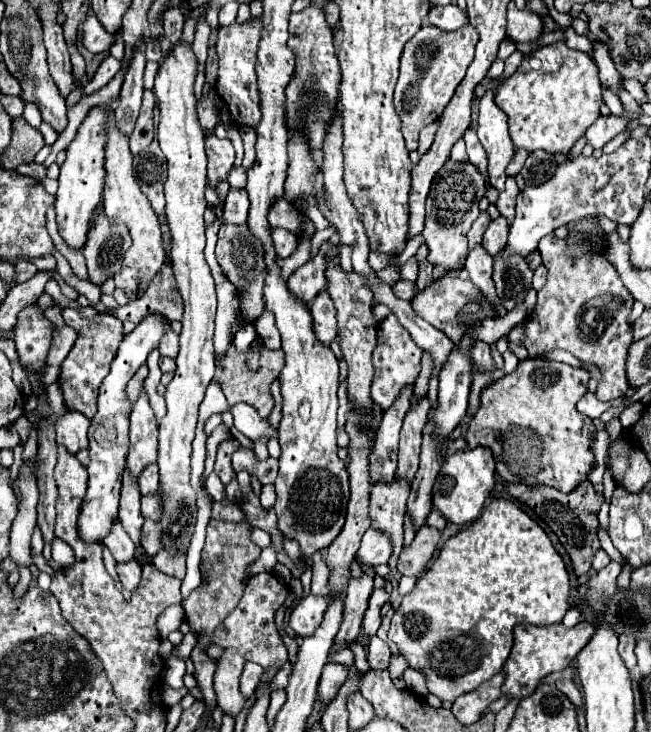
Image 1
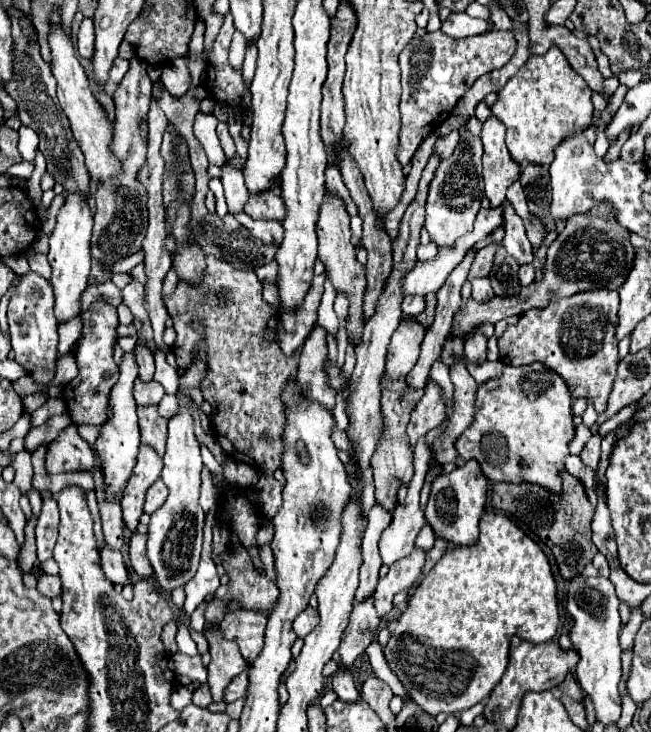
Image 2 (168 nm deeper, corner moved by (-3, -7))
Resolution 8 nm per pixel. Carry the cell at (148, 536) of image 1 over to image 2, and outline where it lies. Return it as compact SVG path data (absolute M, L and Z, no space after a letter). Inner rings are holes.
M133 533L131 541L129 541L129 561L131 561L131 567L133 571L139 575L139 577L151 577L153 575L153 567L147 559L147 535L139 535L139 533Z

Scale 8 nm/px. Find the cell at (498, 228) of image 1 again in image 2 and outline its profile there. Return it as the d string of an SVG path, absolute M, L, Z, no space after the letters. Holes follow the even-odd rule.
M489 243L487 247L483 247L483 249L477 251L469 279L471 277L485 277L485 275L489 275L491 267L493 267L493 257L495 257L497 249L499 249L499 243Z

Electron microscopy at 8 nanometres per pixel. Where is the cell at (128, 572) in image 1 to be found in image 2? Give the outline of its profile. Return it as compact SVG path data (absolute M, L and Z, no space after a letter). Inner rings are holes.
M111 547L101 549L101 567L107 575L107 579L115 585L127 585L129 583L129 569L125 565L125 559L119 551L113 551Z

